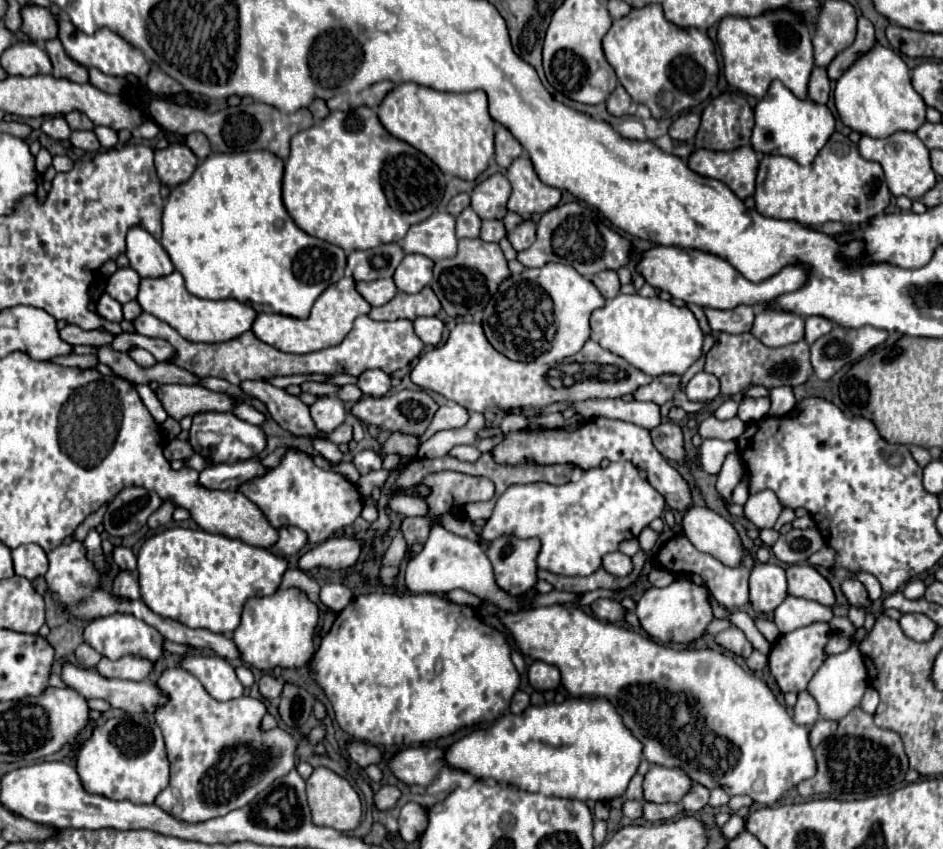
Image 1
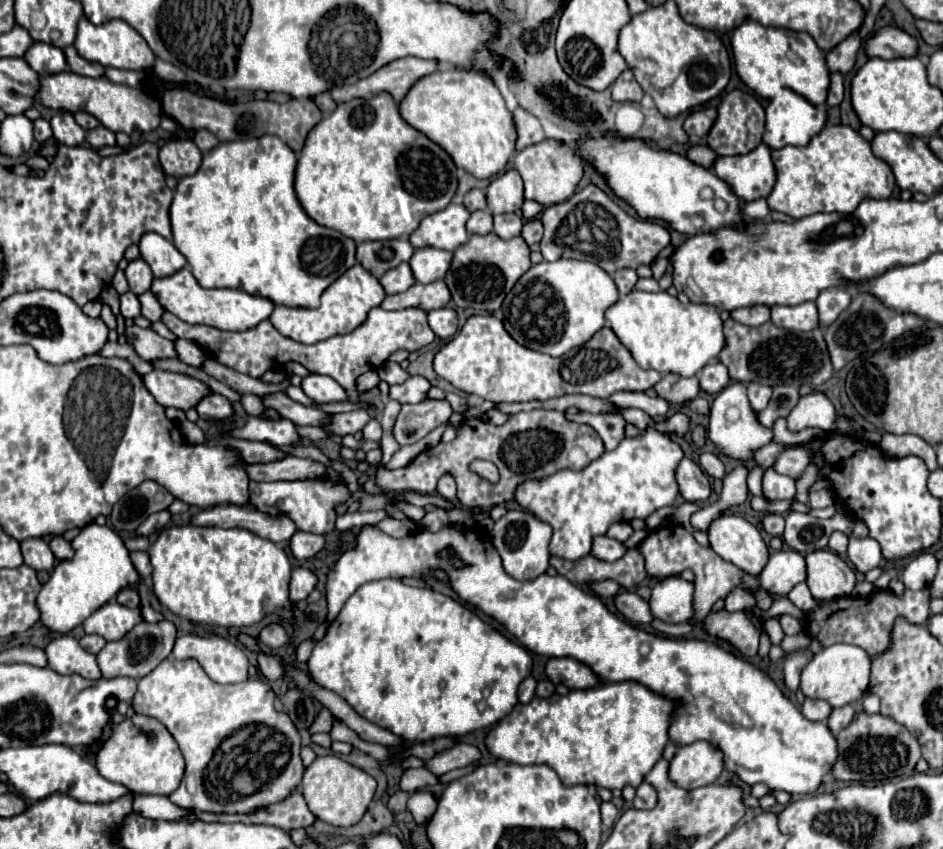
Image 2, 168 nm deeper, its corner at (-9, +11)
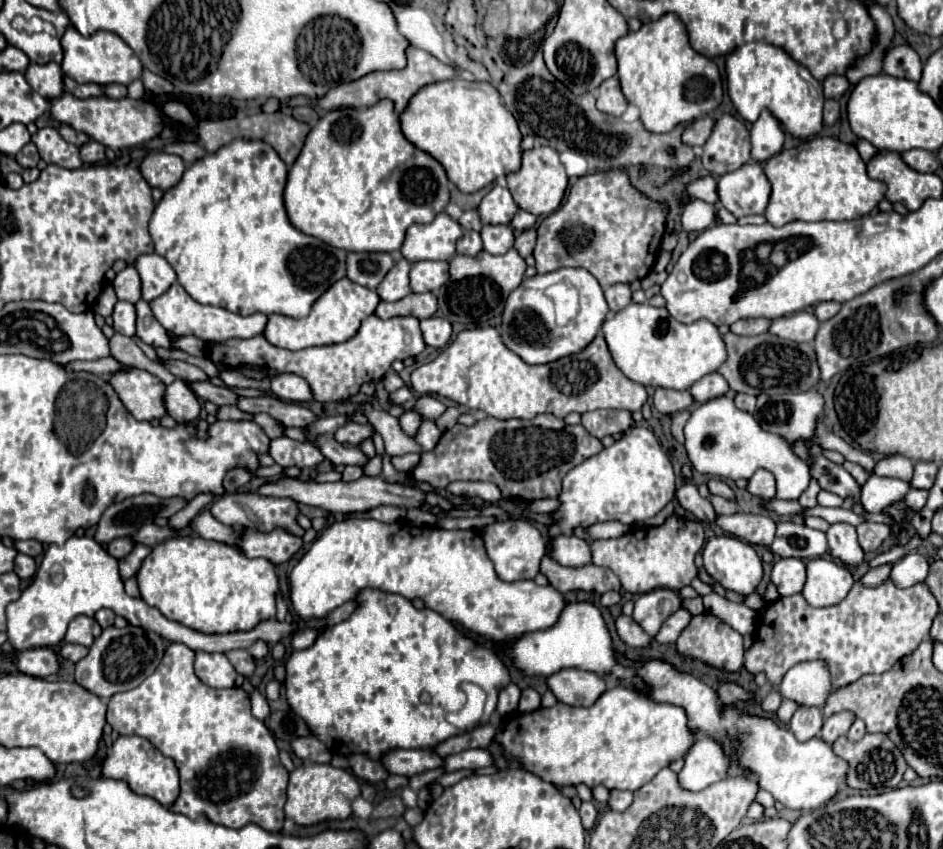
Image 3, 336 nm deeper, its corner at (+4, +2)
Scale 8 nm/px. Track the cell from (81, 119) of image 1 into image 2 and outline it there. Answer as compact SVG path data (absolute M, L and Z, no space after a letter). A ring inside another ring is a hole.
M84 111L74 113L74 119L76 119L76 123L78 123L80 127L84 127L84 129L94 129L94 127L98 127L98 125L100 125L100 121L98 121L94 115L84 113Z

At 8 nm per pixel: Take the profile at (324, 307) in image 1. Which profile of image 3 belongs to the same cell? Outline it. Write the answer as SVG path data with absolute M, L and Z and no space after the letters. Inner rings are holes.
M341 278L331 286L311 308L311 314L303 320L295 320L283 314L271 314L267 328L263 336L279 348L287 350L303 350L311 346L329 346L329 344L339 344L349 338L353 338L361 326L361 322L371 316L381 302L379 294L375 290L367 290L365 286L355 286L349 278Z

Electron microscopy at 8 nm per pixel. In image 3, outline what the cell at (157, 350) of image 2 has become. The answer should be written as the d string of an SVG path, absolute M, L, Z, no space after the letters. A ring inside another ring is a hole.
M163 360L163 364L171 370L171 374L175 374L181 380L187 380L187 382L203 382L203 380L209 380L209 376L201 368L191 366L187 362L181 362L181 360Z

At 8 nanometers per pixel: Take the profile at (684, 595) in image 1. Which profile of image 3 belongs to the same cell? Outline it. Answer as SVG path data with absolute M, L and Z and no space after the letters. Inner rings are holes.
M651 590L635 600L633 620L649 634L655 636L659 626L681 608L681 598L673 590Z

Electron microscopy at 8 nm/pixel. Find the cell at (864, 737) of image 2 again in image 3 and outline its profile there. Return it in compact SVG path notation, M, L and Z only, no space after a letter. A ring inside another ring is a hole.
M865 734L859 742L849 742L845 736L833 744L833 750L839 758L847 760L851 770L847 774L847 784L851 788L869 790L869 788L895 788L907 770L907 762L901 750L885 734Z

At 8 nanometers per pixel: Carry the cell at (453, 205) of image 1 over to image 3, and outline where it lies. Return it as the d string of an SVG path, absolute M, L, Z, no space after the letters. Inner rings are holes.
M467 210L467 212L463 212L463 216L461 216L459 224L463 226L463 230L477 230L477 232L479 232L479 230L483 228L481 218L479 218L477 210Z

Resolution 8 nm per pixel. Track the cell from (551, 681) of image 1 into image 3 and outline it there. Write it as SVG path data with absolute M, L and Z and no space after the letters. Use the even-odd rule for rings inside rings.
M561 670L555 678L547 678L547 684L557 700L569 706L593 706L607 690L607 682L599 674L587 674L585 670Z

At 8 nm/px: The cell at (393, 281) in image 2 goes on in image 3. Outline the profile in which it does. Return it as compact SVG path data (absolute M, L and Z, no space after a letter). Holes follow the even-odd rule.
M403 258L387 272L387 278L383 278L383 282L377 286L377 294L381 296L381 300L395 302L411 292L409 270L411 270L411 262Z

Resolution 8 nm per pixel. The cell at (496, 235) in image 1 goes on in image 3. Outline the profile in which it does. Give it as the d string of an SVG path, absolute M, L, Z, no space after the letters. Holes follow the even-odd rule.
M483 226L481 238L483 238L483 248L489 254L505 254L507 250L513 248L515 242L511 226Z

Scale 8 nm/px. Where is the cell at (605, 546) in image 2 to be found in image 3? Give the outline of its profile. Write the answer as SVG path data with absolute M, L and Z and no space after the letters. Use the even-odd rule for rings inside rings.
M553 536L549 538L549 554L555 562L561 566L585 566L591 562L591 550L587 540L581 540L577 536Z

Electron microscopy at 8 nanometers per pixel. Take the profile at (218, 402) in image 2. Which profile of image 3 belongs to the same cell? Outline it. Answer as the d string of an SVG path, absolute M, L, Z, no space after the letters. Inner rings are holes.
M175 380L165 386L165 396L163 396L163 406L171 418L177 422L193 422L199 418L201 406L197 396L191 392L187 382Z

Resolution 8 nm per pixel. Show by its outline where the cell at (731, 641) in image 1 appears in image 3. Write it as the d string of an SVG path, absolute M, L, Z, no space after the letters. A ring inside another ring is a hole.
M713 614L693 616L691 622L685 626L685 630L679 634L675 646L677 646L679 654L701 660L717 670L737 672L743 666L743 636L739 632L735 632L729 624L715 618Z

